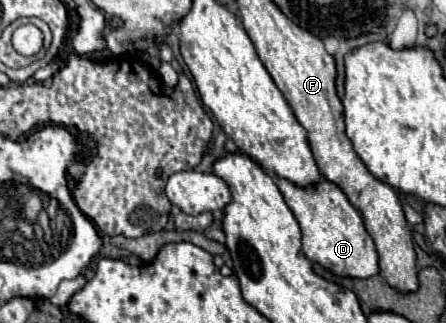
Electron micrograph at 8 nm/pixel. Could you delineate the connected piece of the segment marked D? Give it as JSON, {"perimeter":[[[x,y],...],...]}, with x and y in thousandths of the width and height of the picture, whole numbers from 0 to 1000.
{"perimeter":[[[621,551],[621,582],[630,588],[643,638],[657,650],[675,700],[679,780],[693,805],[715,811],[720,824],[760,854],[827,861],[850,842],[841,755],[823,724],[805,656],[783,632],[778,607],[756,570],[738,557],[715,557],[697,576],[675,582],[643,551]]]}

